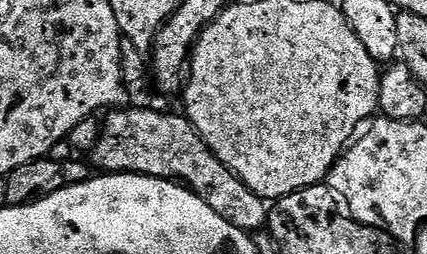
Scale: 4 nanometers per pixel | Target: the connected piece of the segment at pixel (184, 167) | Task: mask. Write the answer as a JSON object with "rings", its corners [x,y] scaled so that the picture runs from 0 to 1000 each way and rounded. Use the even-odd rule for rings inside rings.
{"rings":[[[276,421],[246,449],[232,555],[206,602],[222,669],[248,689],[326,681],[340,697],[415,713],[478,783],[478,799],[487,799],[487,815],[496,815],[515,862],[543,878],[543,894],[597,909],[625,882],[625,795],[602,776],[532,650],[506,626],[501,598],[457,516],[443,461],[368,445],[361,429],[295,425]]]}

